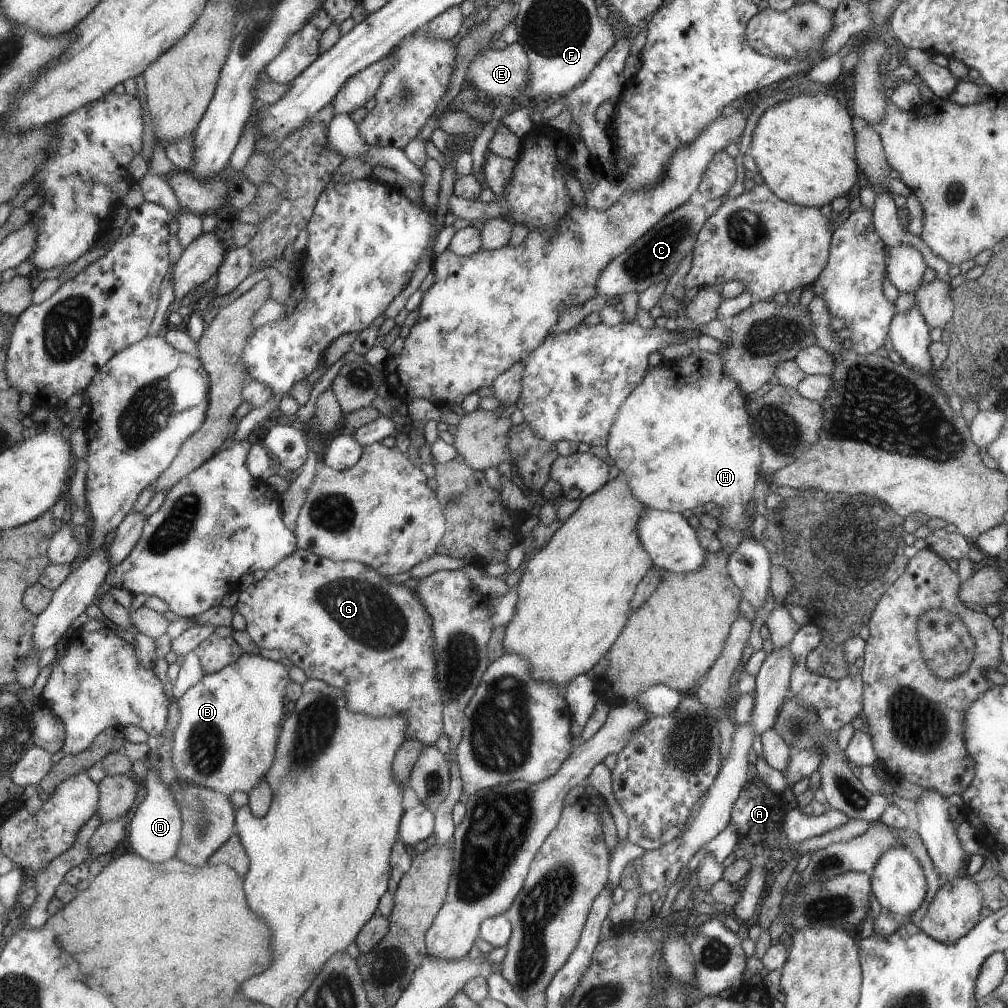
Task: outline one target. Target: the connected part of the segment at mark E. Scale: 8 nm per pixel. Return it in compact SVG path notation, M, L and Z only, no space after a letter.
M515 42L506 45L503 50L494 47L485 50L483 54L476 54L471 57L471 62L467 66L466 80L468 84L475 86L477 90L493 96L497 100L509 100L509 97L519 97L521 90L527 88L527 78L529 78L530 63L526 56L526 51L522 46Z

